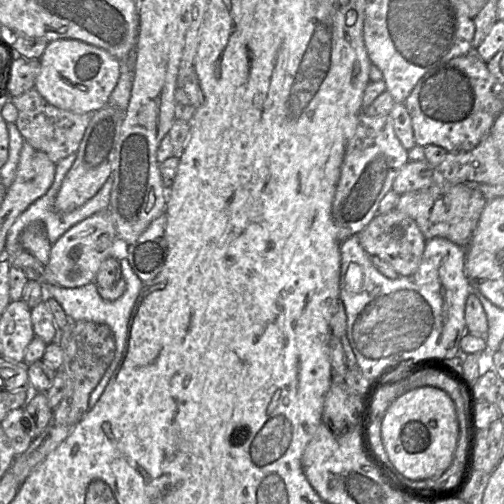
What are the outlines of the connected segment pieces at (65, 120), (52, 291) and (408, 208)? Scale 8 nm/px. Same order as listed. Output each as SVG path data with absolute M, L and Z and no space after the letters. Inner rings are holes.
M34 88L12 98L11 101L18 110L15 124L26 143L46 153L55 164L77 152L91 120L91 114L59 109L48 103Z
M122 258L120 260L120 265L123 279L126 281L126 289L123 295L115 301L106 301L102 299L98 293L97 284L95 281L77 288L65 288L56 284L41 284L46 293L46 296L54 298L61 305L66 315L70 318L70 321L90 321L106 324L111 328L114 334L116 342L115 358L107 368L105 374L97 386L91 392L88 403L89 409L92 409L95 406L103 394L112 375L119 366L121 355L129 335L128 322L131 316L131 312L144 285L144 283L133 271L127 258Z
M433 183L427 189L400 195L395 209L412 218L426 240L442 237L463 248L469 244L487 201L480 191L468 187L466 183Z

